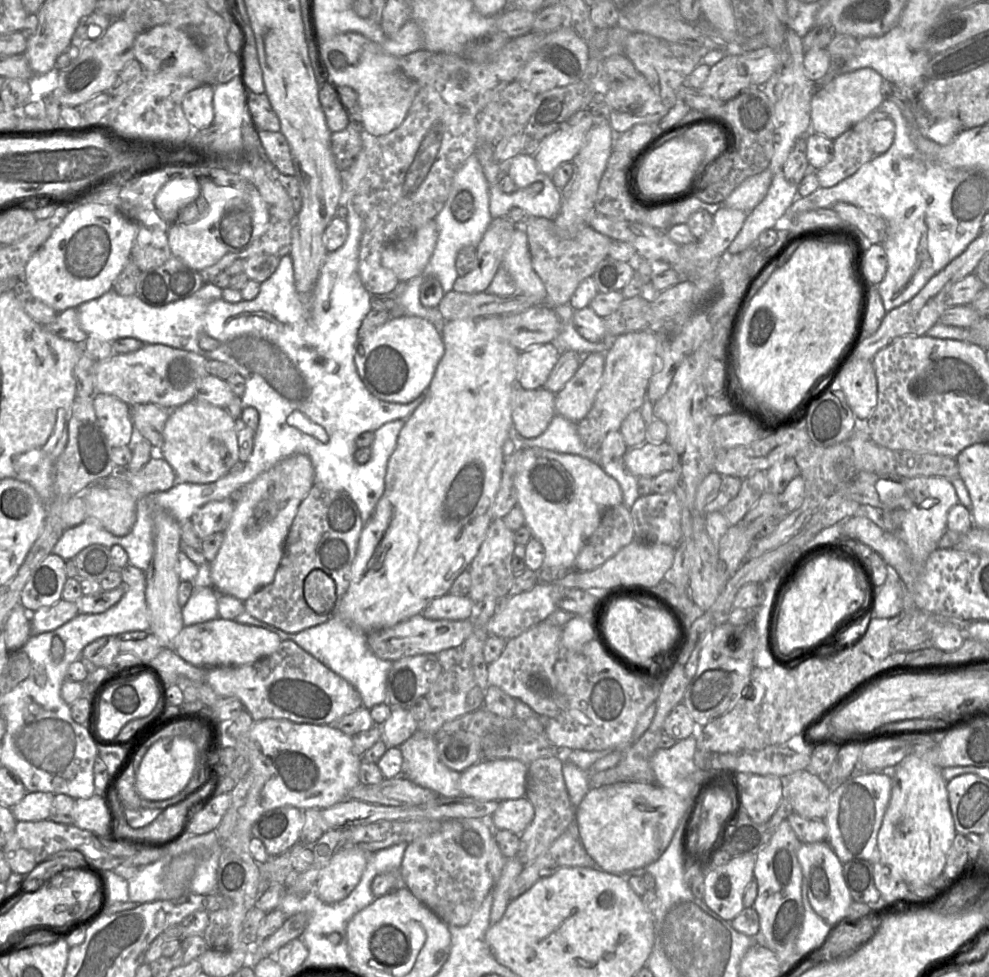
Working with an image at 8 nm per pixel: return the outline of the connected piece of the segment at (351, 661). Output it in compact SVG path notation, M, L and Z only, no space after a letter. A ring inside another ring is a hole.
M338 609L338 614L333 616L332 618L330 618L328 621L326 621L325 623L304 629L300 632L296 632L296 633L287 633L281 629L278 629L270 624L267 624L265 622L262 622L256 618L254 618L253 616L251 616L249 613L247 613L246 611L243 612L242 614L240 614L238 617L236 617L235 621L237 623L240 624L246 624L246 625L252 625L252 626L256 626L256 627L260 627L263 629L266 629L268 631L274 632L276 633L281 640L291 640L293 642L295 642L298 646L300 646L302 649L304 649L306 652L308 652L309 654L311 654L313 657L315 657L316 659L318 659L320 662L322 662L324 665L326 665L328 668L330 668L332 671L334 671L335 673L337 673L338 675L340 675L341 677L343 677L345 680L347 680L348 682L350 682L356 689L357 691L360 693L361 698L362 698L362 704L364 707L371 709L373 708L375 705L381 704L381 703L385 703L387 702L387 691L386 691L386 683L387 683L387 676L388 673L392 667L393 662L389 661L389 660L383 660L378 658L368 647L367 645L367 641L366 641L366 633L365 631L363 631L361 628L359 628L358 626L354 625L353 623L351 623L350 621L344 619L341 615L339 615L339 609Z

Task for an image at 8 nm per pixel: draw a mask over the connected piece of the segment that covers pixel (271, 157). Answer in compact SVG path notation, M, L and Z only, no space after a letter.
M260 130L258 133L263 152L268 161L283 175L297 175L296 163L284 135Z

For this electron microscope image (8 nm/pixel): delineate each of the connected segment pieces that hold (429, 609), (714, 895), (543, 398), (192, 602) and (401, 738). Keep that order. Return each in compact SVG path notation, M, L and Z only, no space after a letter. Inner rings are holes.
M450 593L433 599L421 613L431 620L466 620L471 616L474 602L468 596Z
M755 854L735 856L712 870L704 869L704 903L722 919L731 922L743 910L743 897L754 879Z
M518 383L512 391L512 422L514 430L525 438L542 434L556 415L555 394L546 388L523 389Z
M196 587L182 608L184 626L191 626L218 618L217 591L214 587Z
M392 707L392 713L381 725L382 740L388 747L400 747L416 731L417 722L407 708Z

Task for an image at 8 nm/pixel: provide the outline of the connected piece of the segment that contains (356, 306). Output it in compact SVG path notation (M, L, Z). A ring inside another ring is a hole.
M362 144L362 148L366 150L362 153L361 149L352 171L344 173L341 205L348 209L347 239L339 249L328 253L310 295L303 296L296 290L293 260L288 254L281 257L275 272L260 283L260 291L252 300L230 303L223 298L206 301L192 295L160 307L154 307L146 304L136 294L122 296L111 289L102 296L84 302L76 308L80 326L88 336L96 336L110 342L126 337L136 338L144 344L164 344L230 365L245 379L245 390L240 397L241 406L243 409L254 407L259 413L259 424L255 431L253 450L249 459L245 463L241 461L236 463L225 476L209 484L178 481L167 491L156 492L138 499L135 524L125 536L113 535L95 519L87 519L80 525L67 528L53 547L53 554L68 561L93 544L104 545L108 548L119 545L126 551L129 564L146 571L154 555L155 510L165 510L181 523L191 519L199 508L211 501L230 499L234 502L235 508L235 500L244 486L281 460L294 454L305 454L310 458L314 468L315 485L327 490L344 491L353 499L359 509L364 527L385 490L388 460L396 447L399 432L405 420L422 403L424 395L406 404L380 400L366 388L354 363L359 328L365 316L372 310L372 295L363 286L358 272L362 220L351 203L352 196L367 169L367 144ZM201 333L219 341L219 347L212 351L201 349L199 345ZM366 431L374 431L375 435L371 445L371 458L365 464L358 464L354 460L355 438Z

